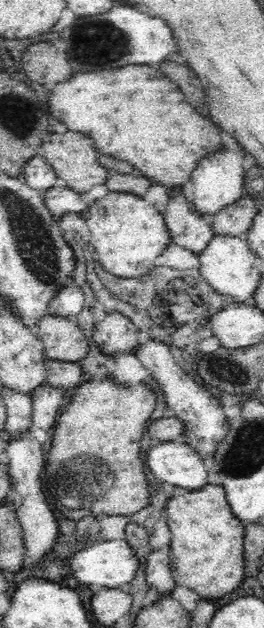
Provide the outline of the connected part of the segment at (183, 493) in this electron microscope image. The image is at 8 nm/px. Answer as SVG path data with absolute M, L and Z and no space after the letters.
M219 485L204 486L200 490L185 490L174 487L174 493L167 502L165 516L172 532L170 544L170 562L172 576L177 585L194 590L201 599L218 599L230 594L242 586L244 580L244 526L232 514L226 492Z

